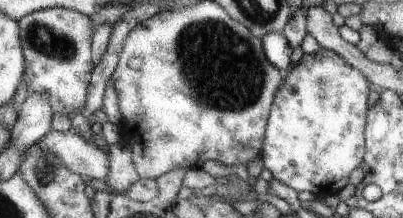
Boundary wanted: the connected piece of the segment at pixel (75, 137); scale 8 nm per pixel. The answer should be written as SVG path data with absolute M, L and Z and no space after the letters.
M51 130L37 144L58 157L73 173L88 176L95 183L104 182L110 174L111 164L106 152L73 130L66 133Z

